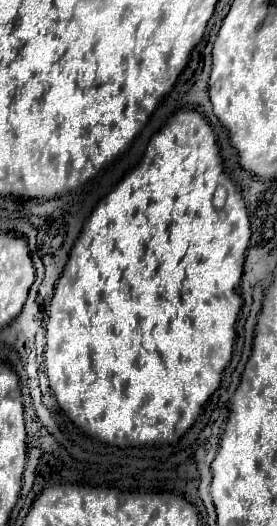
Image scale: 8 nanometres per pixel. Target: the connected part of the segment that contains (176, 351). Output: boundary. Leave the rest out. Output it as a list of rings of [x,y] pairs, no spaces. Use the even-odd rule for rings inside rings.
[[[192,108],[178,110],[170,118],[168,126],[164,126],[158,134],[152,136],[138,168],[134,168],[104,200],[98,202],[98,206],[94,208],[92,216],[84,224],[78,240],[70,250],[66,270],[58,280],[54,298],[50,302],[50,318],[46,324],[46,368],[48,368],[50,388],[56,396],[58,406],[84,434],[102,440],[106,444],[140,446],[140,444],[176,444],[192,428],[208,398],[218,390],[222,372],[232,358],[232,348],[236,340],[234,324],[242,308],[240,278],[242,278],[244,252],[248,248],[248,242],[250,242],[250,220],[246,204],[242,194],[236,190],[234,182],[224,172],[222,158],[216,146],[216,136],[210,124]]]

